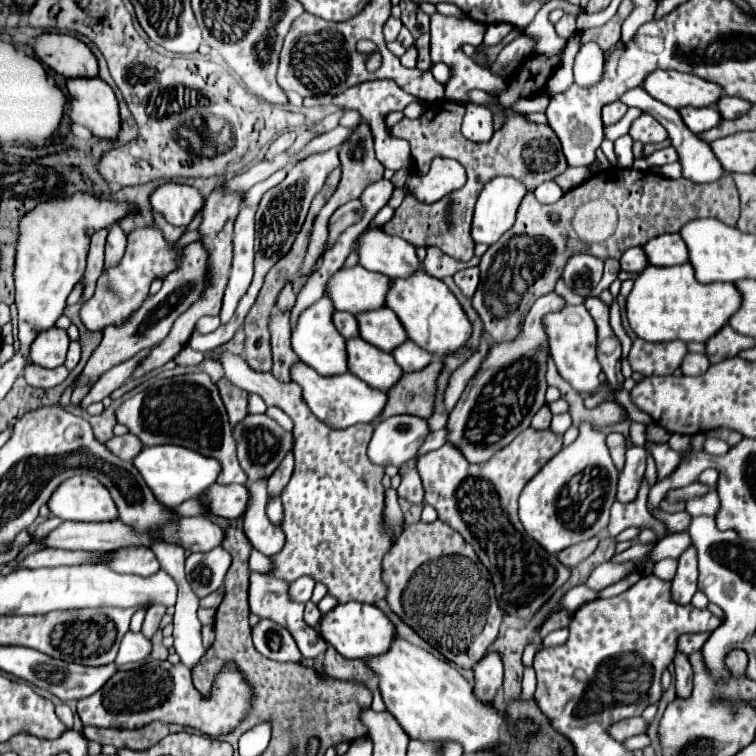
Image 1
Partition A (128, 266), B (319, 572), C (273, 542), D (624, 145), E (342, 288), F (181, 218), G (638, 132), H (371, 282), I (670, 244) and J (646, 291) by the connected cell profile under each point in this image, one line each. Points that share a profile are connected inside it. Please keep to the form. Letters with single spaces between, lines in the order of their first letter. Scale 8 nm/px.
A
B
C
D
E H
F
G
I
J

